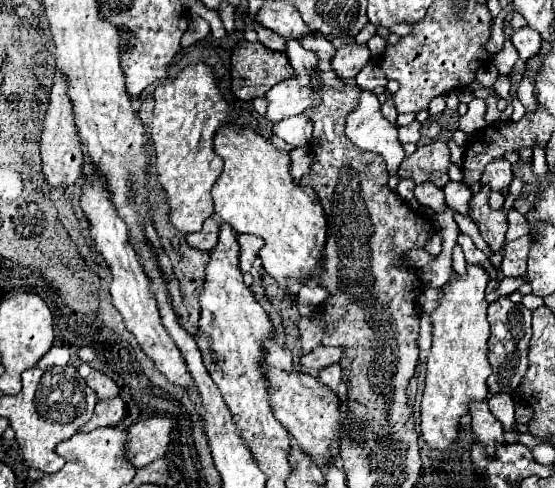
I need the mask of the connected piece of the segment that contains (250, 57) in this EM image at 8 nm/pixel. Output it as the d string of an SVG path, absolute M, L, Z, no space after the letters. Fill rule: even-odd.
M239 40L231 54L231 90L239 100L253 100L257 96L265 96L277 82L287 80L293 70L283 52L273 52L261 42Z

